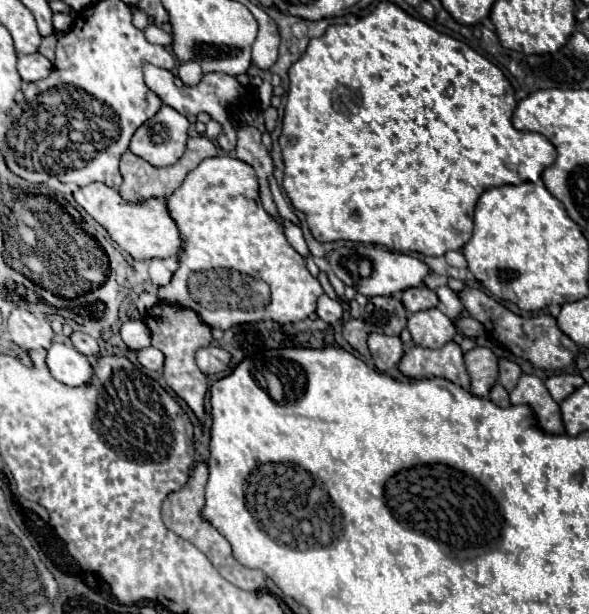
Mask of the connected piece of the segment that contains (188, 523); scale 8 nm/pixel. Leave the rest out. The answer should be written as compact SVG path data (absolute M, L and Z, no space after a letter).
M199 461L193 469L193 475L189 477L189 481L185 483L185 487L181 487L179 491L171 493L165 501L163 501L163 509L161 509L161 515L163 515L163 523L173 531L177 533L179 537L191 541L199 551L203 551L209 561L217 567L217 571L227 579L231 581L233 585L245 589L245 591L259 591L265 587L265 573L259 571L259 569L247 569L243 567L237 559L233 559L233 551L231 551L231 545L229 541L209 523L201 517L201 507L205 505L205 499L203 499L203 485L207 483L207 463L205 461Z

